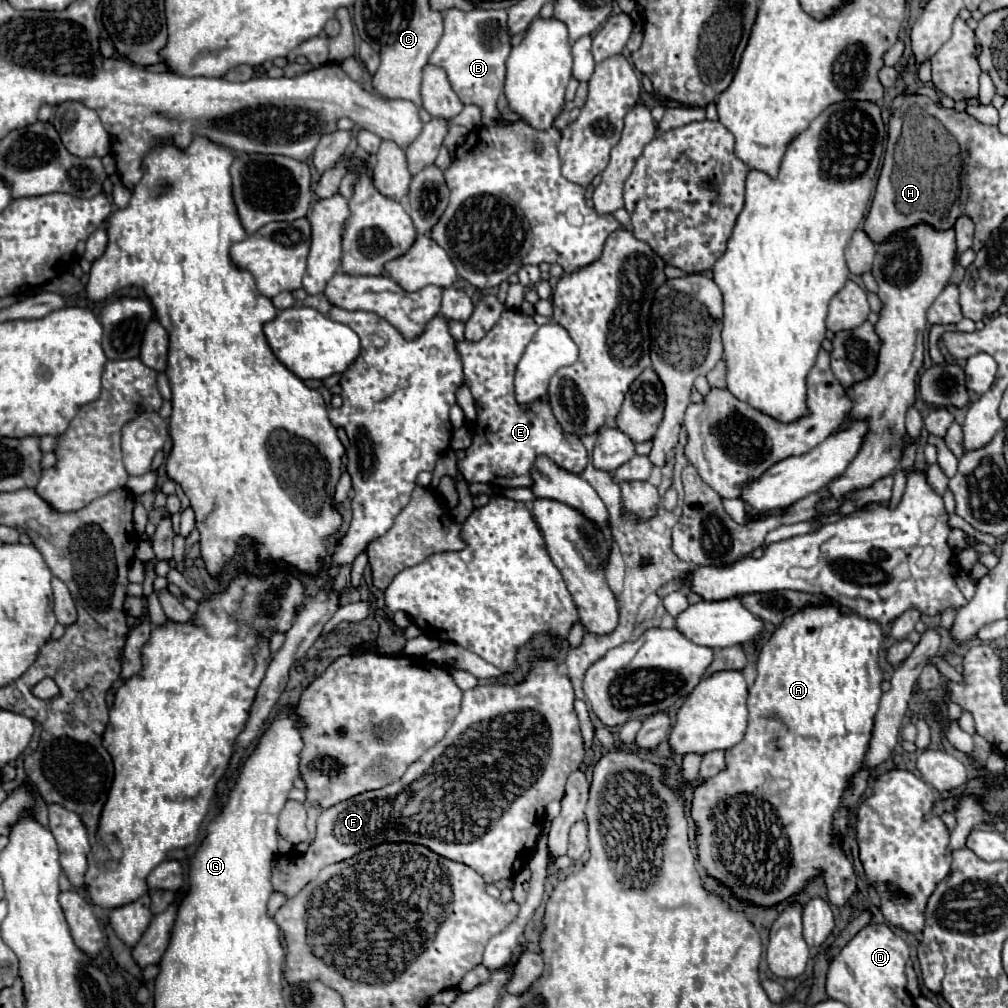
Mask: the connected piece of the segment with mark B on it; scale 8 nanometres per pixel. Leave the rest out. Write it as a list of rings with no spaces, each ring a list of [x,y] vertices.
[[[444,10],[444,34],[430,56],[430,64],[446,70],[452,90],[464,104],[482,108],[482,124],[492,126],[498,122],[498,96],[504,90],[506,58],[512,50],[510,34],[506,28],[506,10]]]

